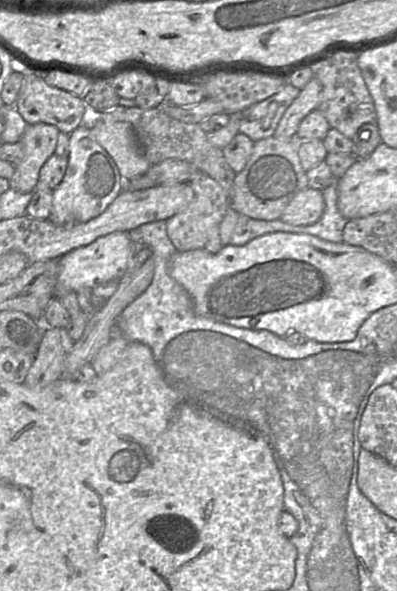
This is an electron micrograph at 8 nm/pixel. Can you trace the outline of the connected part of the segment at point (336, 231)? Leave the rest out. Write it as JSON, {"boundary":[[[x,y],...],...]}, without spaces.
{"boundary":[[[337,182],[322,190],[325,208],[321,218],[314,224],[300,226],[299,231],[282,231],[284,233],[311,235],[322,240],[341,243],[343,242],[343,230],[349,220],[344,218],[337,206],[338,189]]]}

